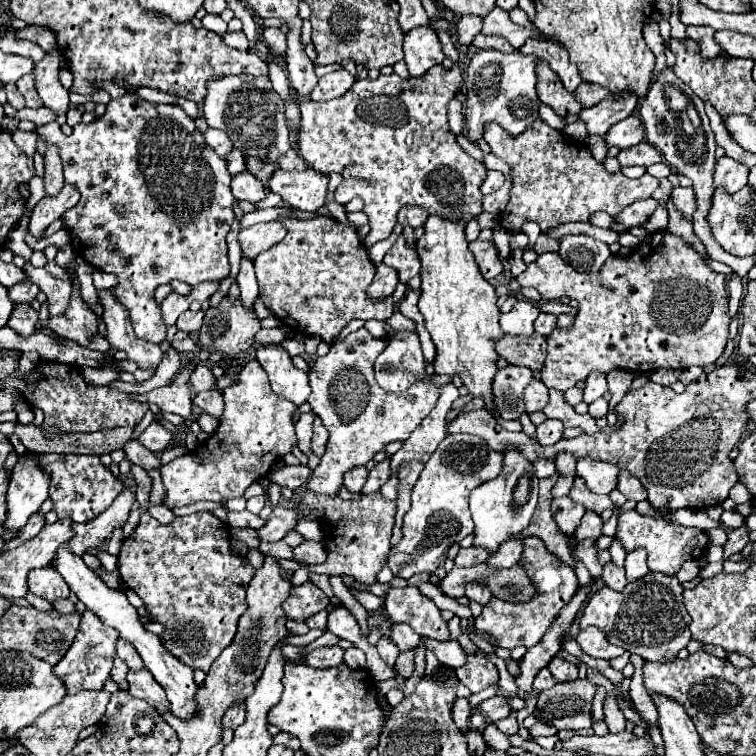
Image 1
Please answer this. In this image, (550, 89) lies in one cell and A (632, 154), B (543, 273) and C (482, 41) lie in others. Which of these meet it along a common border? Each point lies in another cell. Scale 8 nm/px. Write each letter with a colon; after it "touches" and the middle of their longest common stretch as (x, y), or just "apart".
A: apart
B: apart
C: apart

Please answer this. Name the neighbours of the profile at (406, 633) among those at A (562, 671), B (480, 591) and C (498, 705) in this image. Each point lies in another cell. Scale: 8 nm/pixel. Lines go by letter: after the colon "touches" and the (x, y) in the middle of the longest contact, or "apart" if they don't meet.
A: apart
B: apart
C: apart

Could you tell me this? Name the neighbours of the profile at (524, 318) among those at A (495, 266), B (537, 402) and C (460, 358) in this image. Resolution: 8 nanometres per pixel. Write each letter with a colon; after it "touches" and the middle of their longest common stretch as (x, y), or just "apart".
A: apart
B: apart
C: touches (500, 325)

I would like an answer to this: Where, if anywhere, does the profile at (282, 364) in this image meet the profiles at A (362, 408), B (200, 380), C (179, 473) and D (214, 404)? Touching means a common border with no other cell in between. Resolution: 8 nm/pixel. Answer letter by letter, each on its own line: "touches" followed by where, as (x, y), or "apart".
A: touches (309, 386)
B: apart
C: touches (270, 384)
D: apart

